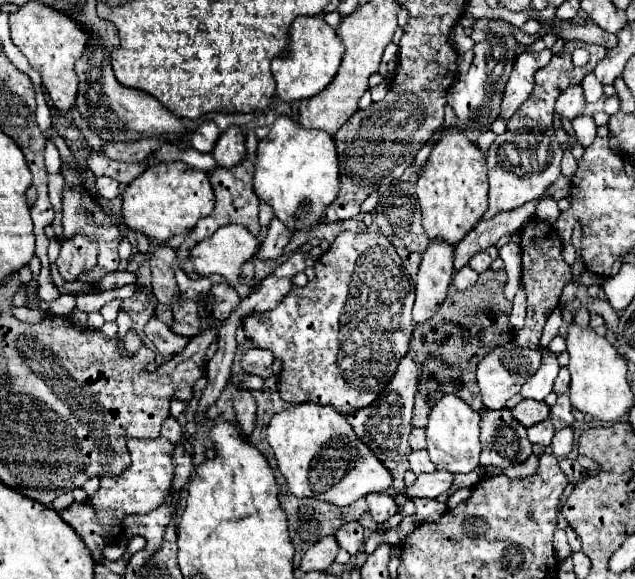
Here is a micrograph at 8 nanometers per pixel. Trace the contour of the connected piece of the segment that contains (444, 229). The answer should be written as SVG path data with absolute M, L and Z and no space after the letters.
M454 126L442 132L442 140L432 148L424 174L420 174L416 194L422 210L422 226L430 240L442 238L442 242L454 246L482 220L488 208L488 166L484 154L466 138L464 130Z

